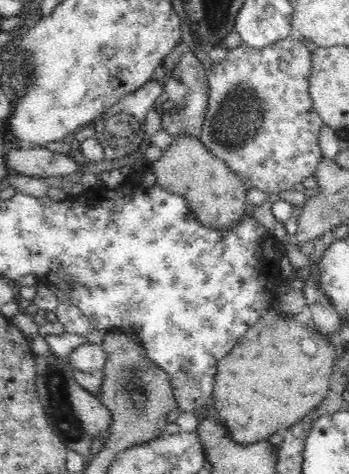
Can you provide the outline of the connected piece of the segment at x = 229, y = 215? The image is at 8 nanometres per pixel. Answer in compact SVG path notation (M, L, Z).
M186 133L173 136L171 145L163 155L152 163L152 172L157 184L169 193L184 197L197 220L205 228L229 230L235 228L245 216L245 196L248 189L242 184L239 176L227 167L224 161L215 157L202 144L199 137Z

